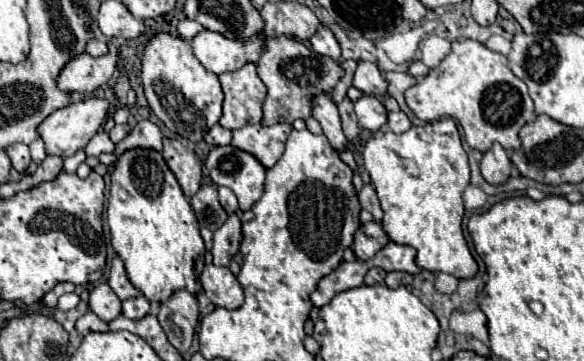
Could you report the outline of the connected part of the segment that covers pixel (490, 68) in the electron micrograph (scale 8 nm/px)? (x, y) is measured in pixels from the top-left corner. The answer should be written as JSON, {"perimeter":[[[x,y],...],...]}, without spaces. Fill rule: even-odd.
{"perimeter":[[[472,39],[454,41],[448,57],[430,69],[422,83],[406,89],[406,103],[422,121],[436,121],[440,117],[458,121],[468,145],[482,153],[492,143],[500,143],[504,149],[520,149],[518,131],[536,117],[526,83],[510,71],[506,55],[494,53]]]}

